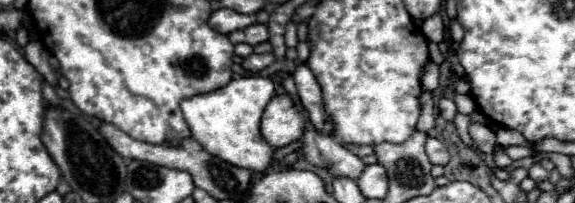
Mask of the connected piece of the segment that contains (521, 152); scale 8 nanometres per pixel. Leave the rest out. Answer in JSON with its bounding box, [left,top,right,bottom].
[506,146,537,160]

